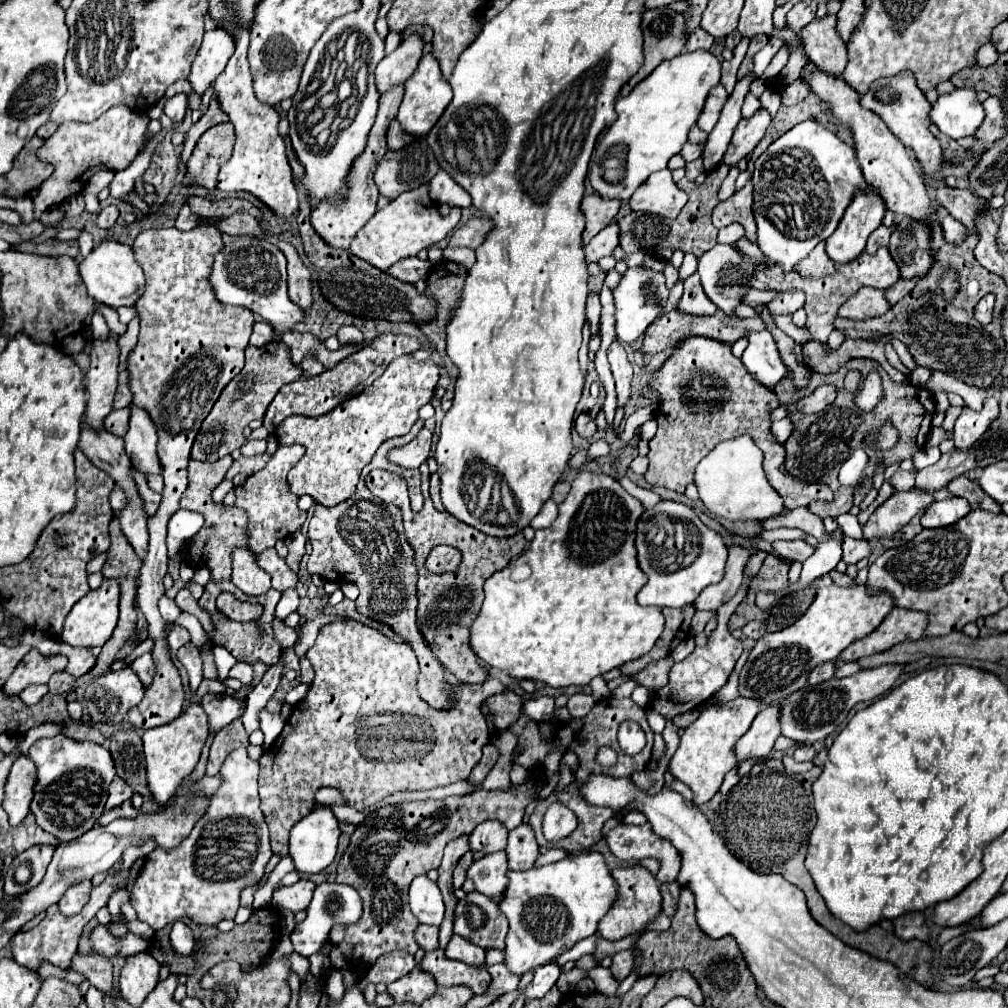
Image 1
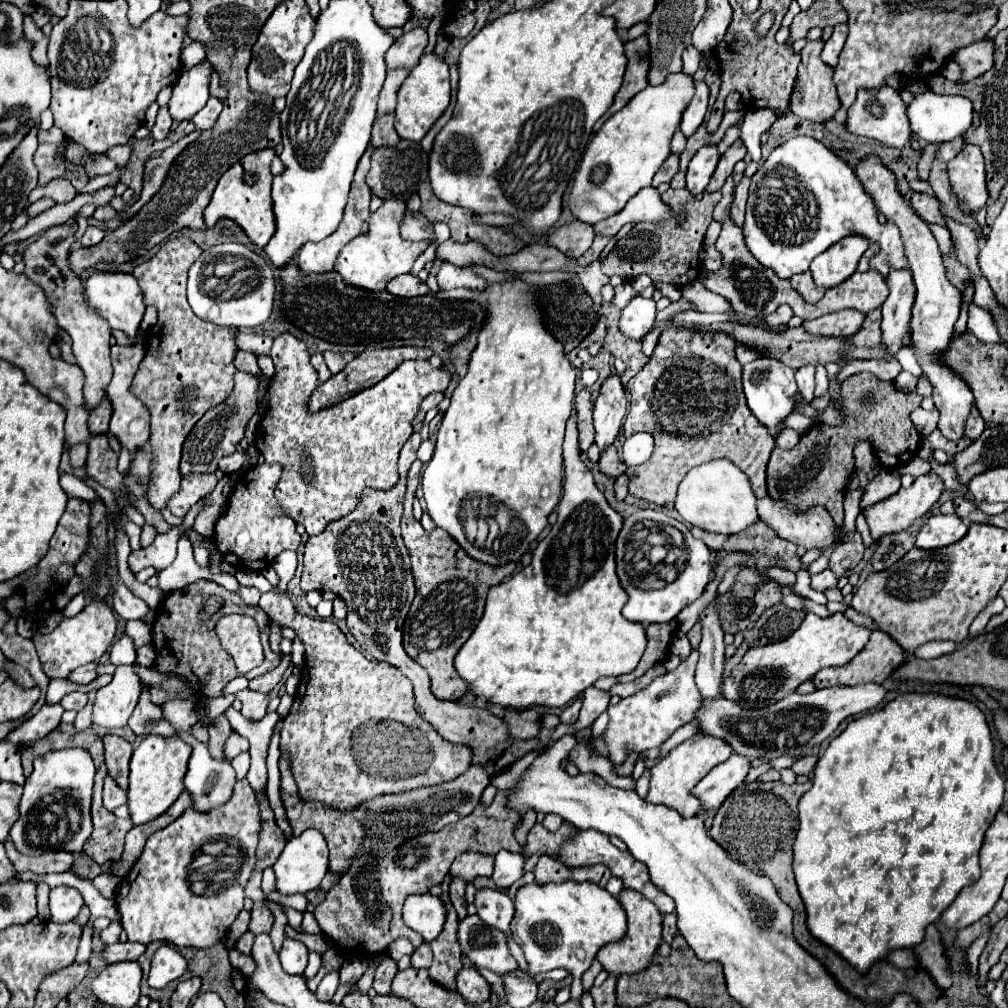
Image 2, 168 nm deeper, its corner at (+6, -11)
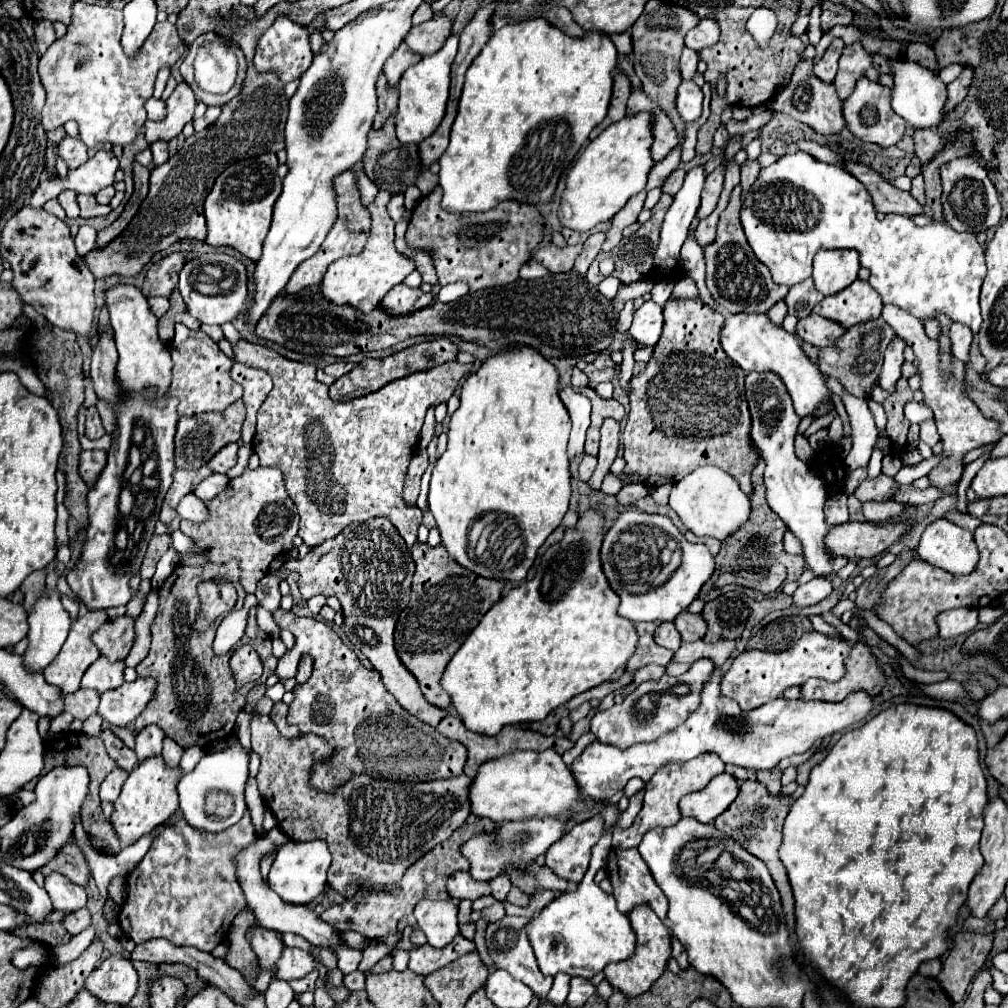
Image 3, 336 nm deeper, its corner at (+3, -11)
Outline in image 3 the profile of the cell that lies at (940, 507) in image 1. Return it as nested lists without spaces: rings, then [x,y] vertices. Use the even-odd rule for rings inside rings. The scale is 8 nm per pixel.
[[[947,518],[929,524],[917,546],[921,560],[951,572],[953,576],[971,574],[979,562],[973,534]]]

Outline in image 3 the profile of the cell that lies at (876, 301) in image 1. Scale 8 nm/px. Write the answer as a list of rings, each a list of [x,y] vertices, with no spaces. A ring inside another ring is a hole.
[[[809,314],[807,318],[801,318],[797,322],[797,336],[815,348],[831,346],[839,336],[843,336],[845,328],[839,324],[833,324],[833,320],[827,320],[817,314]]]

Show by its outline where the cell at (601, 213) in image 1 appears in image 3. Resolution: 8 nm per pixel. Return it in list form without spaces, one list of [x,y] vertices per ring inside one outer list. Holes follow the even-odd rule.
[[[547,244],[535,252],[535,260],[543,264],[551,274],[557,272],[569,272],[573,268],[575,258],[579,256],[583,246],[565,246],[557,248],[555,244]]]

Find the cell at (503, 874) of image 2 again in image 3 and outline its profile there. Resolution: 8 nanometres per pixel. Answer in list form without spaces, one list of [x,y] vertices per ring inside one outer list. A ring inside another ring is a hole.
[[[499,876],[499,878],[491,880],[489,884],[491,884],[491,896],[497,898],[499,902],[505,902],[505,896],[507,896],[509,890],[511,890],[511,880],[509,880],[509,876]]]

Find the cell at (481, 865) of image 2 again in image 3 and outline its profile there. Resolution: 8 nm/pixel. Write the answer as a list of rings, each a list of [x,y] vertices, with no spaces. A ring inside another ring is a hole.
[[[455,872],[455,876],[449,876],[447,880],[447,894],[457,900],[477,900],[491,894],[491,888],[489,882],[471,880],[467,872]]]

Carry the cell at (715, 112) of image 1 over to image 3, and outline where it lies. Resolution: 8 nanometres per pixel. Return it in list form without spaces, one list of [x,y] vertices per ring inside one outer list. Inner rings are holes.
[[[689,80],[689,82],[681,82],[677,88],[677,112],[681,114],[681,118],[685,122],[693,122],[701,116],[701,102],[703,102],[703,94],[701,88]]]

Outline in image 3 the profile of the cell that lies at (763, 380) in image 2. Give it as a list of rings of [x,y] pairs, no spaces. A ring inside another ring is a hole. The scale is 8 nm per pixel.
[[[765,372],[765,374],[747,374],[745,378],[745,396],[751,412],[751,444],[757,450],[759,458],[765,460],[763,484],[769,508],[785,522],[787,530],[801,542],[803,558],[807,568],[813,572],[815,578],[829,578],[833,574],[831,568],[831,554],[825,546],[825,536],[829,526],[825,524],[823,506],[827,500],[827,484],[817,472],[813,472],[805,462],[801,462],[793,452],[793,438],[797,434],[799,416],[795,416],[791,398],[783,388],[779,376]]]

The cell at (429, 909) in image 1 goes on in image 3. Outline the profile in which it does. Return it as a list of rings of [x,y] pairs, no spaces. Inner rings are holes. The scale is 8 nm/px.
[[[423,900],[415,906],[415,918],[433,948],[445,948],[459,934],[457,906],[451,900]]]

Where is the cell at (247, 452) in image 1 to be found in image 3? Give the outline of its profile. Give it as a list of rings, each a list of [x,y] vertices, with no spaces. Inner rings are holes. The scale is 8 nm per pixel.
[[[227,444],[209,460],[209,468],[213,472],[225,474],[231,466],[235,466],[235,460],[237,460],[237,444]]]

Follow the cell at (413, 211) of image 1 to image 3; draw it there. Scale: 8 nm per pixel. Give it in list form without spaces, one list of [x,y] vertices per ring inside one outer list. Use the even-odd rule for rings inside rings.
[[[379,190],[375,200],[367,206],[371,214],[371,230],[369,230],[369,240],[363,252],[359,256],[347,256],[343,260],[337,260],[327,268],[319,292],[331,304],[337,304],[337,306],[347,304],[361,312],[371,312],[379,304],[379,300],[383,300],[389,288],[393,288],[395,284],[401,284],[405,276],[409,276],[415,270],[415,264],[407,260],[405,256],[397,254],[393,248],[393,240],[395,240],[393,220],[387,216],[389,198],[391,198],[389,192]]]

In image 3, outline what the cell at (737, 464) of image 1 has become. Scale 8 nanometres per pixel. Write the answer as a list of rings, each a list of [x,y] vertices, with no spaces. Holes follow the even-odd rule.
[[[701,466],[683,480],[675,482],[669,494],[669,506],[695,536],[711,536],[721,542],[735,532],[739,524],[747,522],[751,512],[749,498],[741,492],[739,484],[735,484],[735,480],[717,466]]]

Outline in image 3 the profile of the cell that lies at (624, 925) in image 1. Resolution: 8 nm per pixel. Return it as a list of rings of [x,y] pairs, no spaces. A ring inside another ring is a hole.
[[[641,904],[639,908],[635,908],[631,914],[629,914],[629,920],[631,920],[631,926],[637,934],[637,948],[635,948],[635,956],[627,962],[619,962],[619,964],[609,964],[605,968],[605,976],[607,976],[607,982],[617,988],[619,992],[623,992],[625,996],[641,996],[645,994],[651,984],[665,972],[667,968],[667,962],[671,958],[671,934],[669,930],[665,928],[665,924],[645,906]]]

